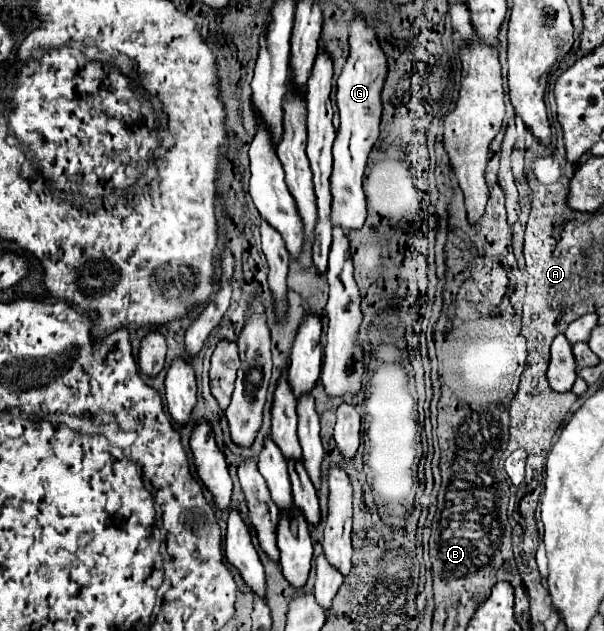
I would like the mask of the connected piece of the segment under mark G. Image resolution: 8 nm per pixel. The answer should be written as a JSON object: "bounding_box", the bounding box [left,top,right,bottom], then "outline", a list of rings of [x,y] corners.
{"bounding_box":[330,16,386,228],"outline":[[[354,16],[350,30],[350,58],[338,78],[336,104],[340,110],[340,130],[334,142],[334,166],[330,176],[330,222],[342,228],[360,228],[366,220],[366,196],[362,190],[362,174],[366,168],[368,154],[378,140],[378,126],[382,114],[380,90],[386,76],[386,58],[380,50],[374,30],[362,16]]]}

